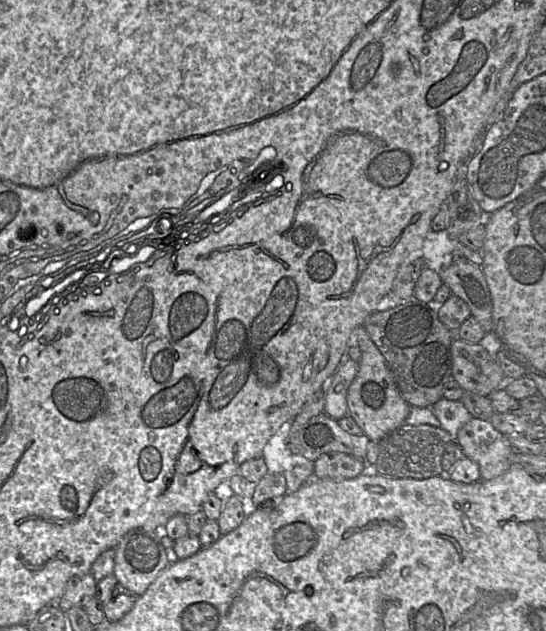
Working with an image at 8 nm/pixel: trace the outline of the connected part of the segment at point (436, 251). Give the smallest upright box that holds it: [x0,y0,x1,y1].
[422,230,458,272]

